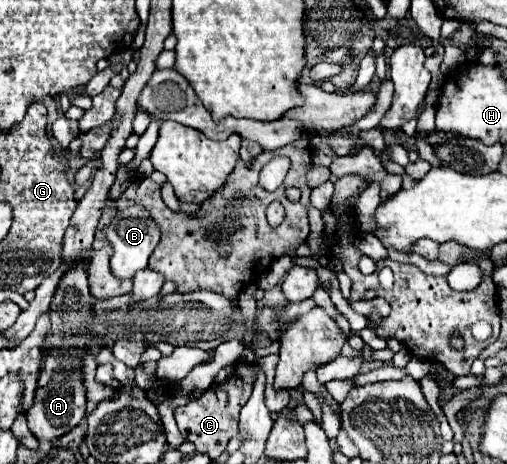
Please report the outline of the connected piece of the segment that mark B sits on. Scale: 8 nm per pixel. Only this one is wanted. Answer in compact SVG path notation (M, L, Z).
M132 206L124 212L118 212L118 216L104 228L104 234L114 248L114 256L110 260L110 266L118 278L132 278L138 270L146 268L148 258L160 240L158 224L152 222L150 212L146 212L146 208L142 208L142 206Z

